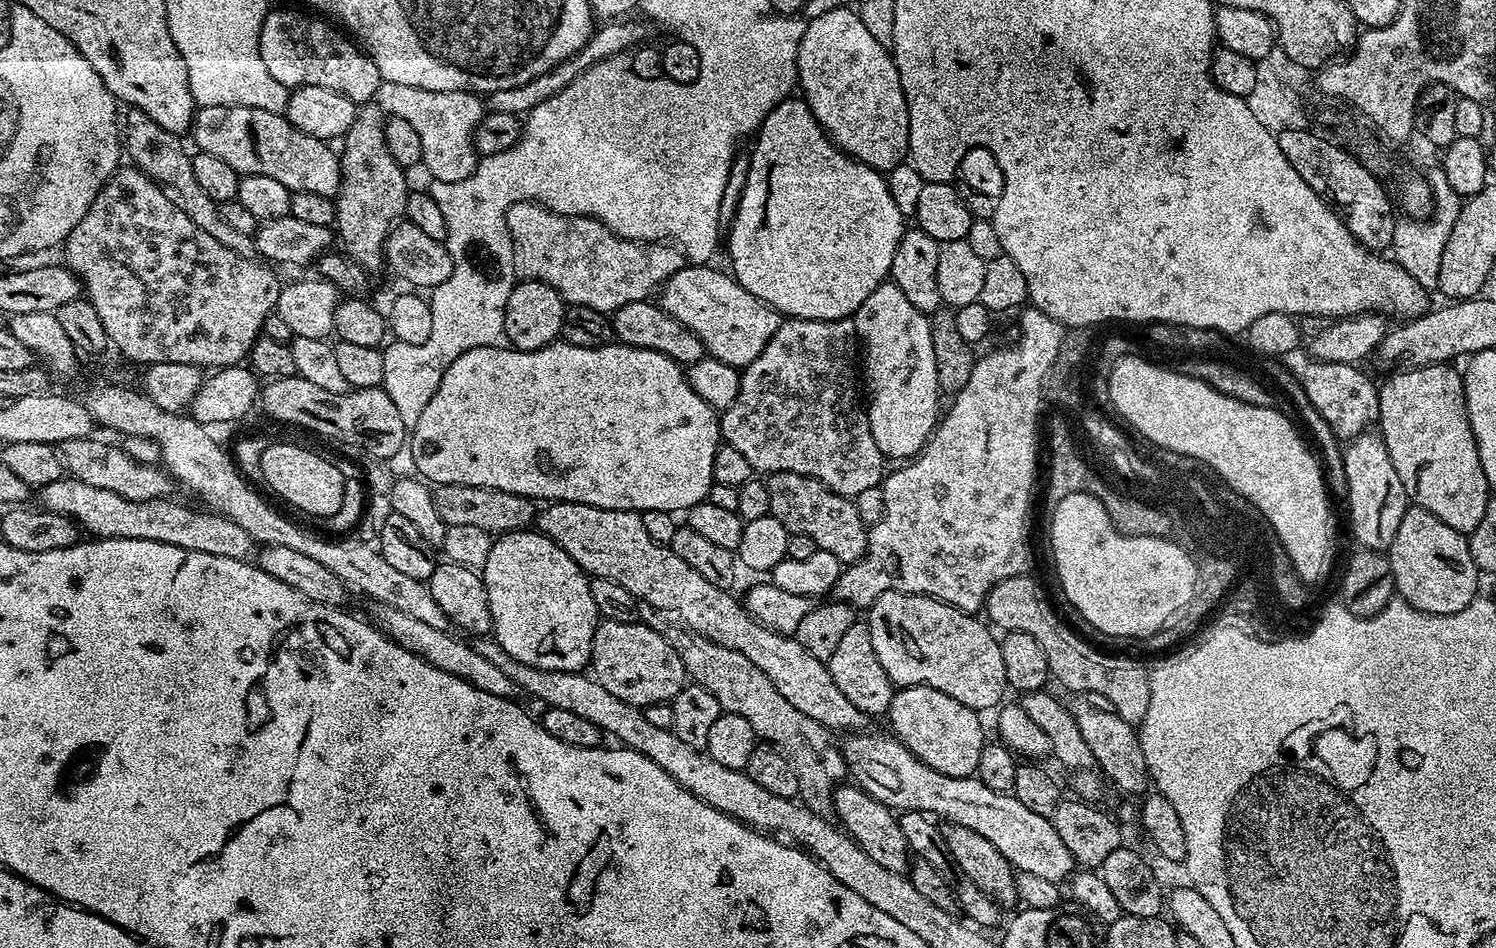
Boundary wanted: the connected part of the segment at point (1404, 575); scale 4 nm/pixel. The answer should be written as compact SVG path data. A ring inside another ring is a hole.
M1412 506L1398 522L1392 543L1386 549L1394 592L1411 608L1426 614L1445 616L1462 610L1477 599L1478 569L1468 549L1468 536L1446 526L1434 514Z

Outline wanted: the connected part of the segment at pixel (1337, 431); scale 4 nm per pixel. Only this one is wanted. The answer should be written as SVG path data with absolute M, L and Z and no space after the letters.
M1309 359L1309 364L1298 372L1299 384L1305 392L1308 404L1329 424L1330 430L1340 442L1353 440L1361 432L1367 432L1377 423L1380 414L1380 398L1377 385L1354 364L1322 362Z

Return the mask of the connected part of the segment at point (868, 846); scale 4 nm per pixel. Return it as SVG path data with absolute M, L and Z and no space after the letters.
M845 782L833 791L832 806L835 819L842 825L843 831L852 837L859 848L866 850L866 854L870 854L870 858L874 858L878 866L907 873L910 867L910 849L906 834L902 832L897 813L893 809L887 808L852 782Z

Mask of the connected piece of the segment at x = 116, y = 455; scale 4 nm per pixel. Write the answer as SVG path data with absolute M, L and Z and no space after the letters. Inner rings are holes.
M89 438L86 440L70 440L65 445L65 453L69 463L74 466L75 479L86 482L90 486L102 486L102 490L114 490L124 498L131 500L162 500L169 495L174 480L163 467L154 464L143 464L125 452L123 447L107 444L104 440Z

